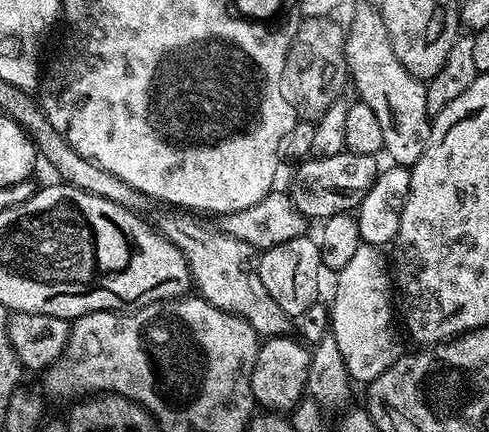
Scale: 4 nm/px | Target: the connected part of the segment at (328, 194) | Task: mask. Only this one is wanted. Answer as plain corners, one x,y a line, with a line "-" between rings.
345,150
331,156
307,158
295,167
298,169
294,172
294,185
288,188
288,195
303,217
310,219
311,216
315,222
353,213
379,174
378,162
368,154
352,154

